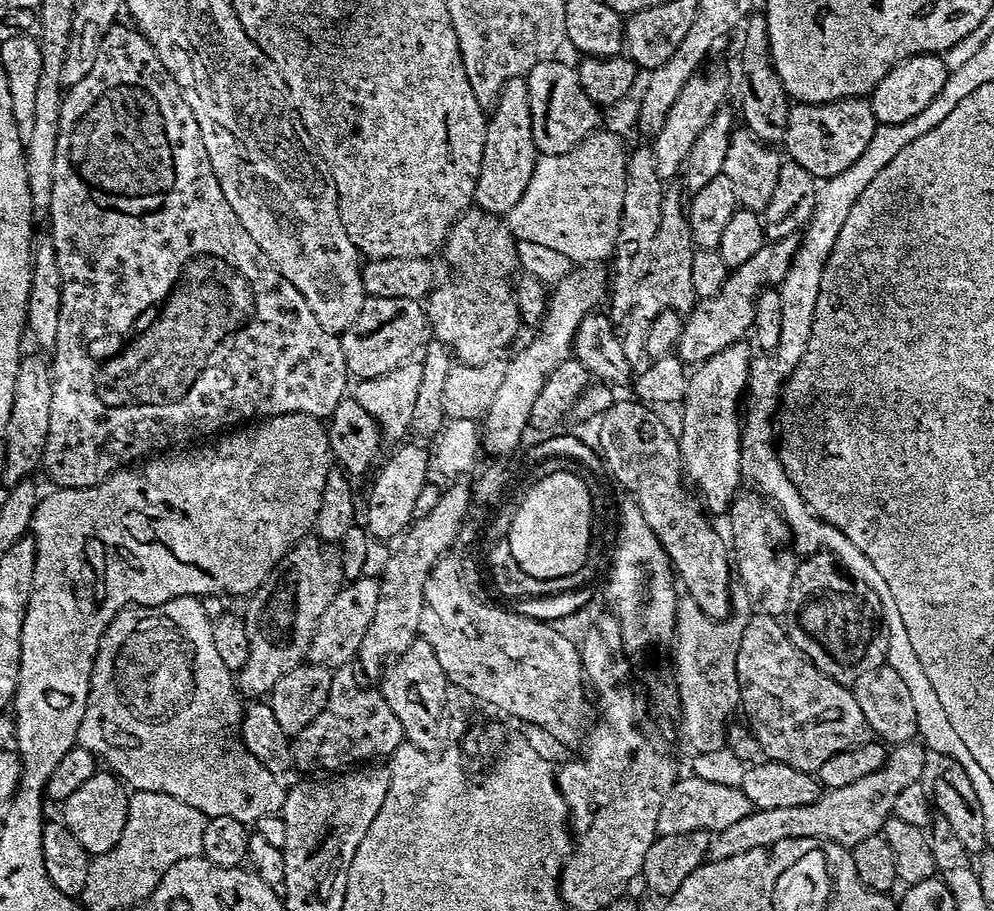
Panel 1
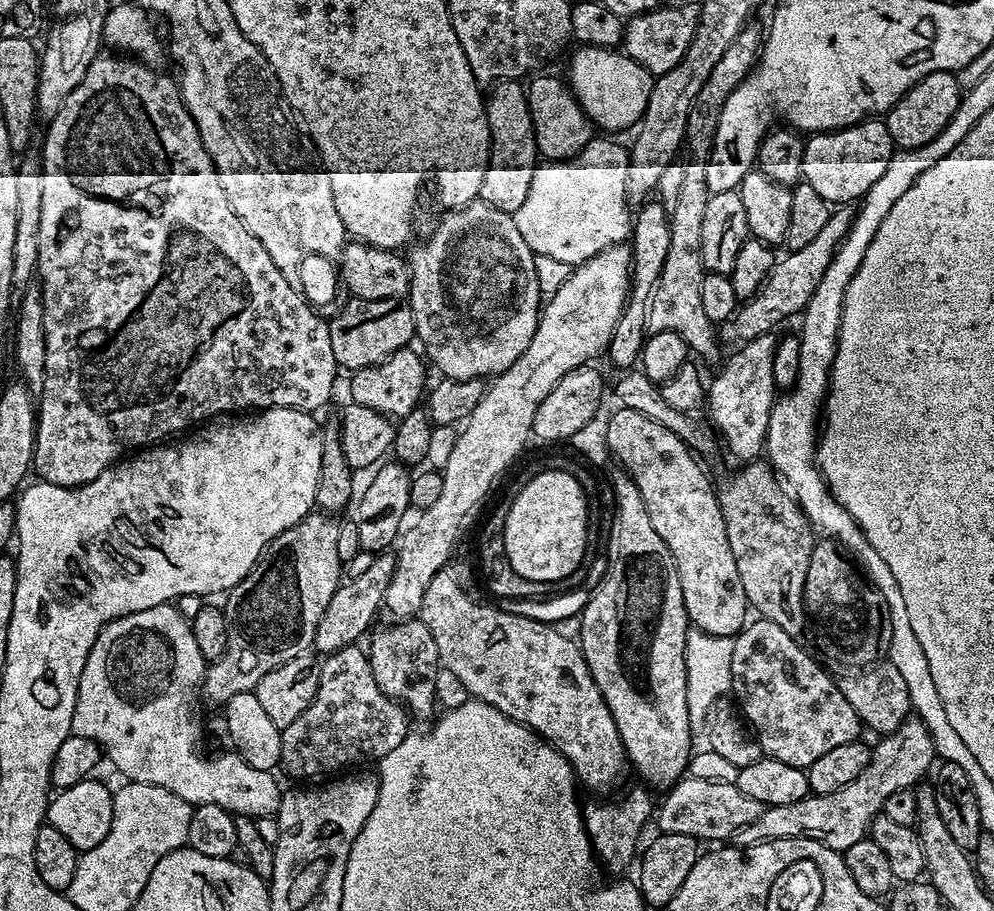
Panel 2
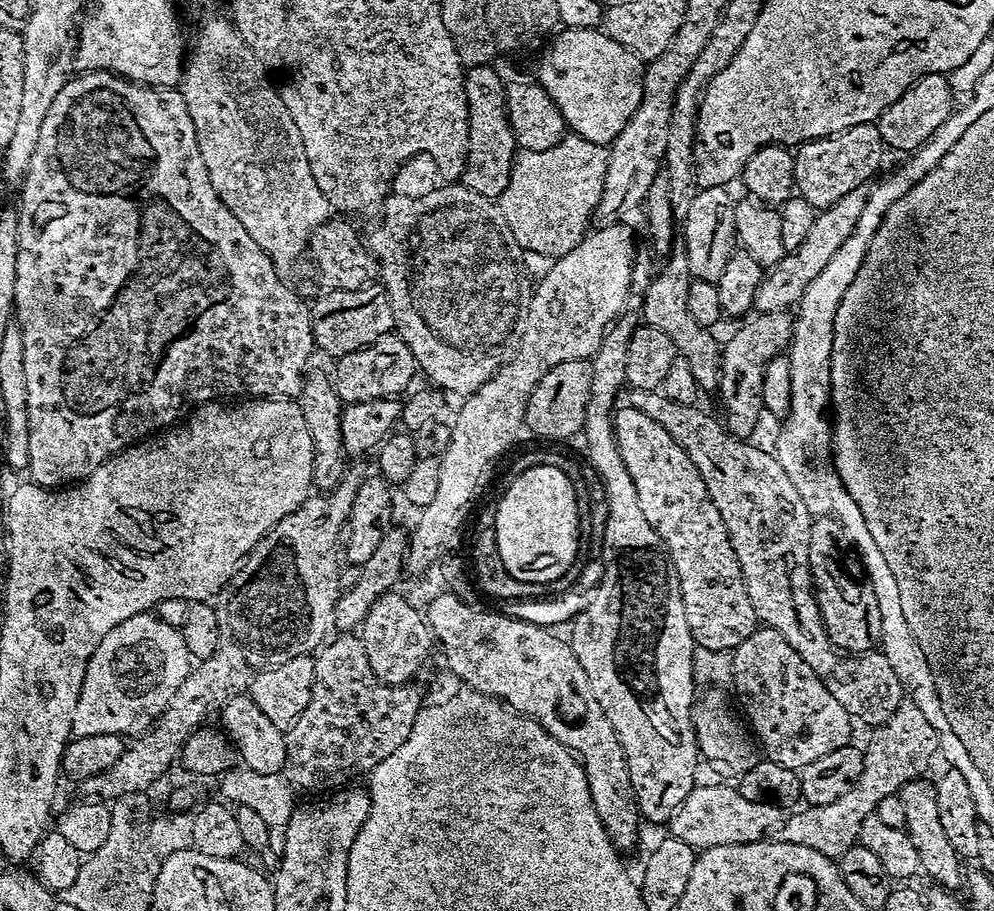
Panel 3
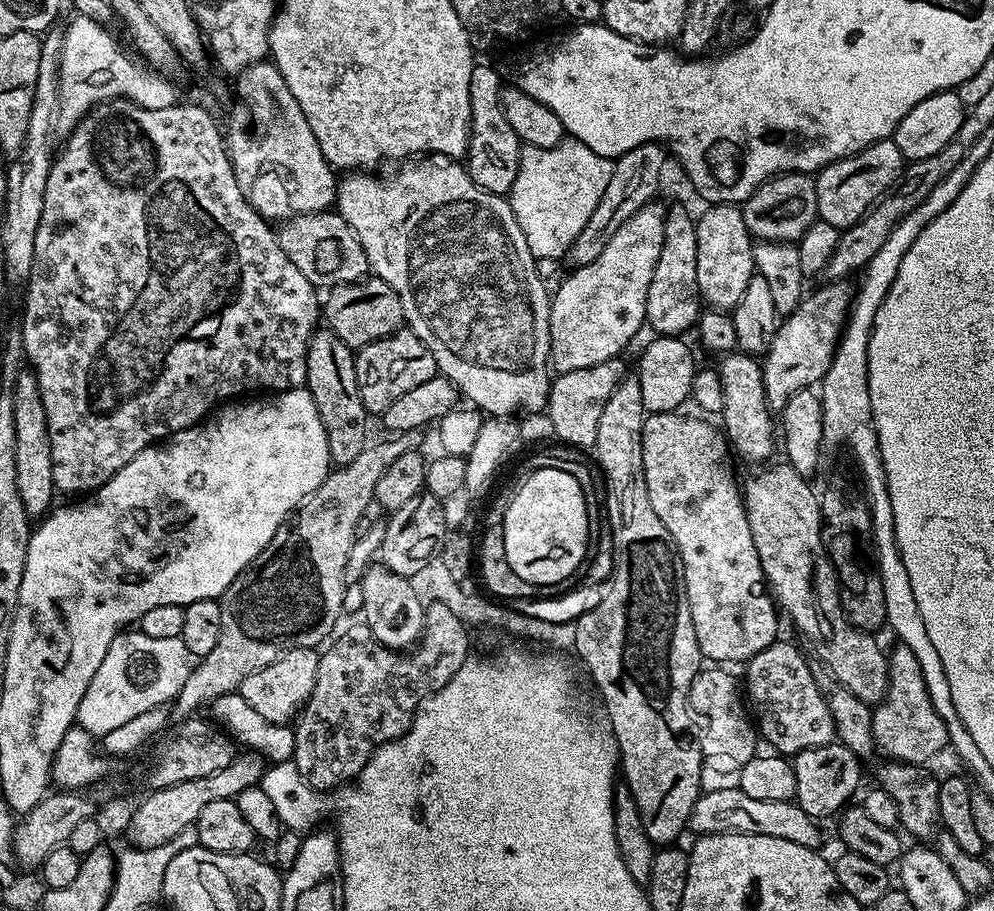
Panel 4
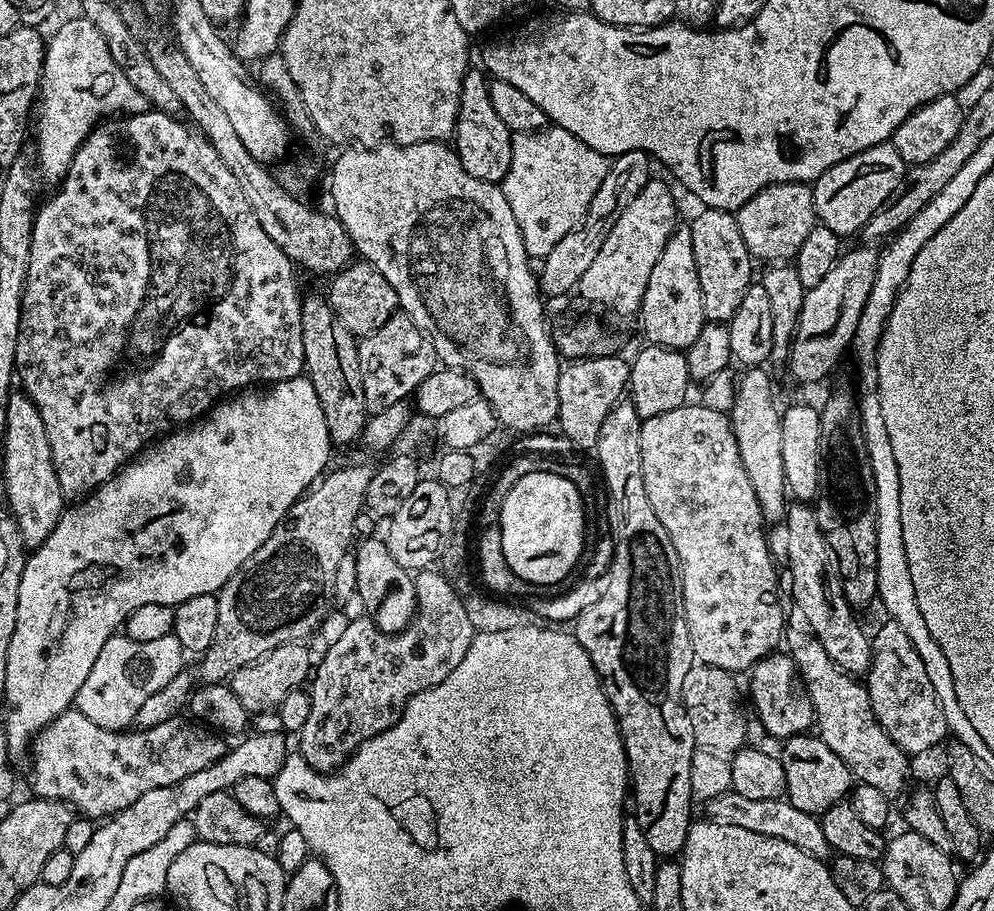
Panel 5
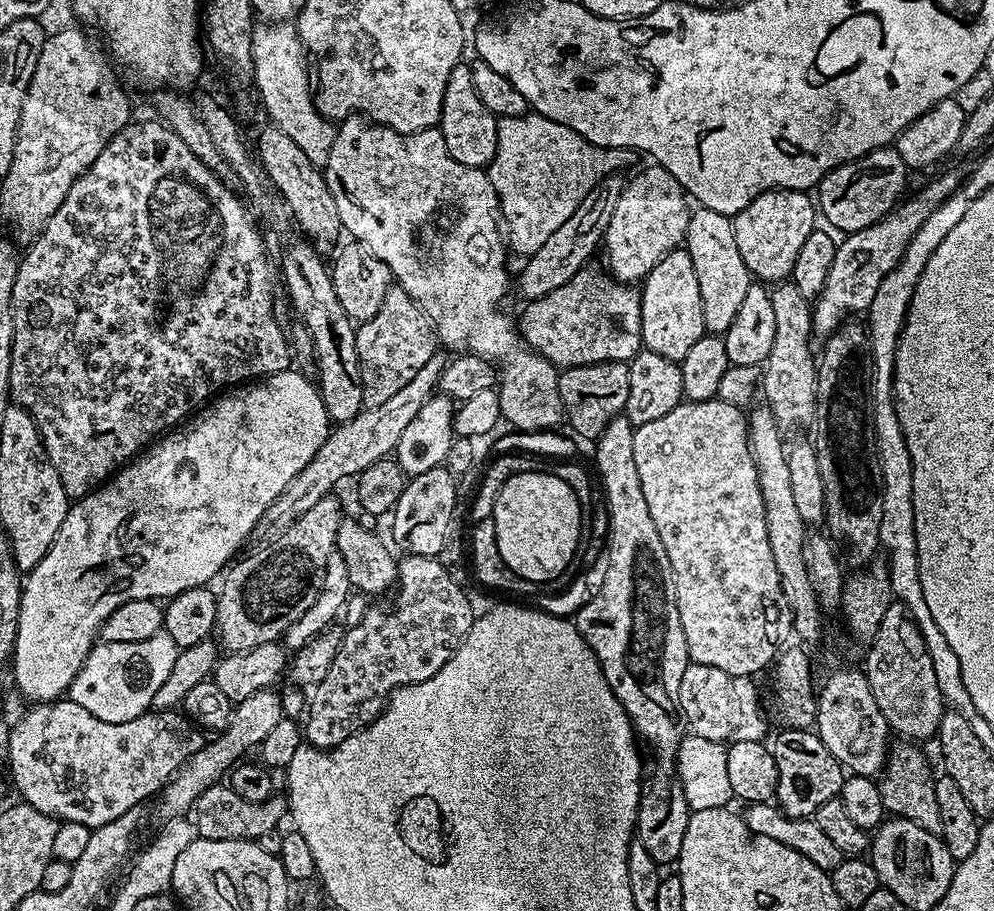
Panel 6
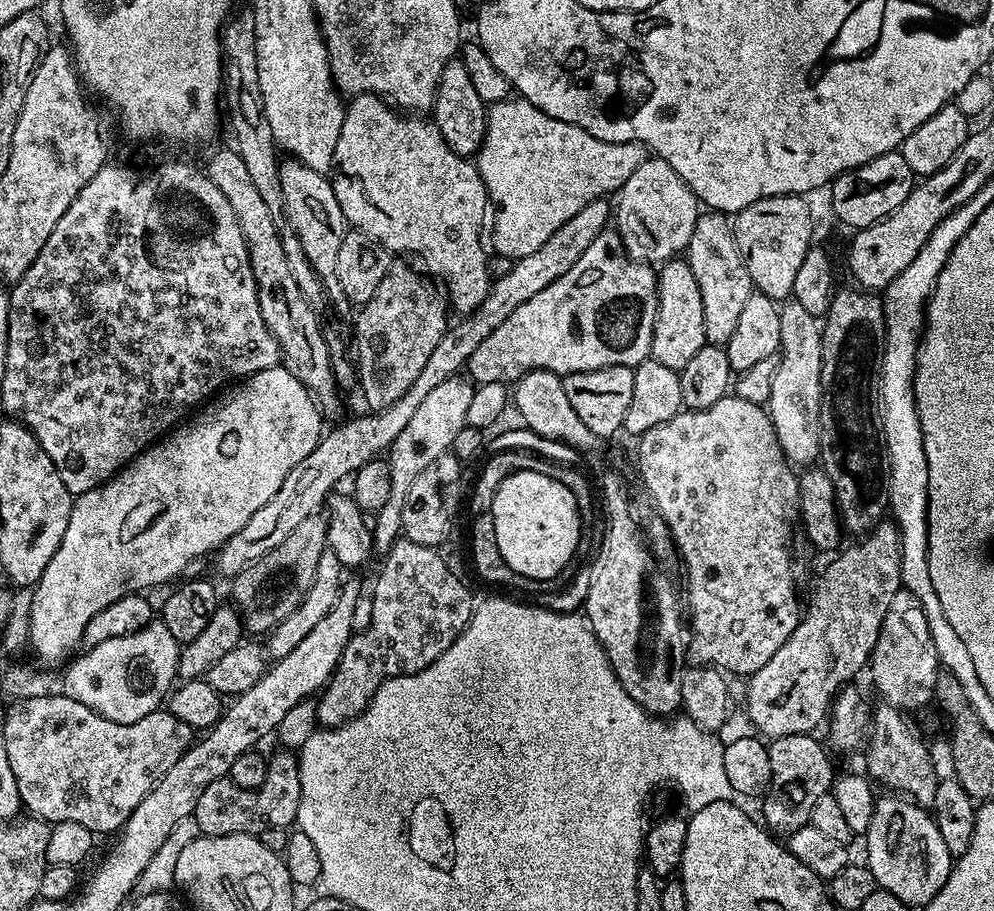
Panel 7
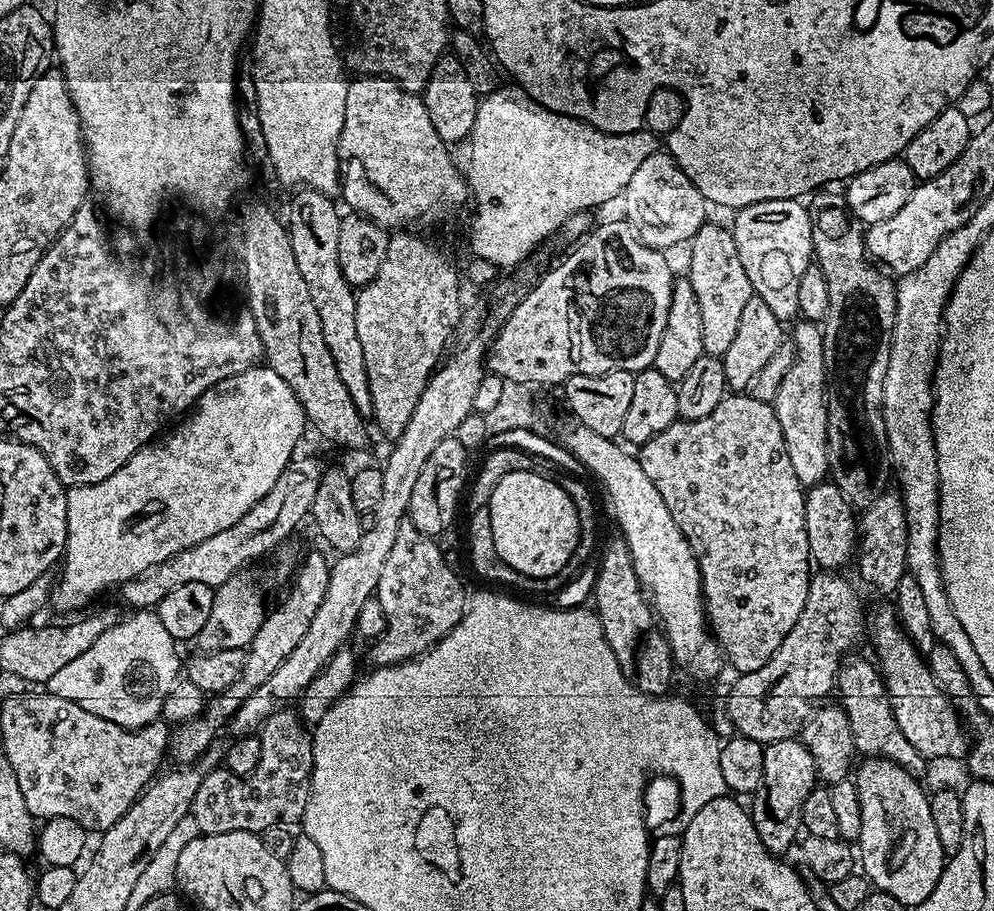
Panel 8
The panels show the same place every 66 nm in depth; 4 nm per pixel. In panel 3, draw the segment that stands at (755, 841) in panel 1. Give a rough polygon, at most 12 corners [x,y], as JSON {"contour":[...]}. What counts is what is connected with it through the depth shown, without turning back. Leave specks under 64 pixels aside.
{"contour":[[913,702],[873,727],[858,782],[783,839],[833,858],[878,802],[923,777],[939,733]]}

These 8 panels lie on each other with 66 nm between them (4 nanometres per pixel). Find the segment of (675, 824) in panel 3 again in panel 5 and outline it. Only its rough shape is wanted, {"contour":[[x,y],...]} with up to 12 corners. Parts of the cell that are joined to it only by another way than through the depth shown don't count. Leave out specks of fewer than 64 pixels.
{"contour":[[729,790],[707,801],[707,819],[782,838],[827,861],[819,819],[786,798]]}

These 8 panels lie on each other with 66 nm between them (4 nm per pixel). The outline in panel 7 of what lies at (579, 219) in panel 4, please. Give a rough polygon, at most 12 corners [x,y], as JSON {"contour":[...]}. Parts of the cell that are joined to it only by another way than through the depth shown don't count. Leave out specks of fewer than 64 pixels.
{"contour":[[523,98],[491,105],[474,163],[496,248],[534,254],[650,156]]}

